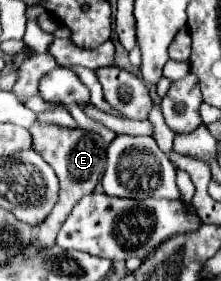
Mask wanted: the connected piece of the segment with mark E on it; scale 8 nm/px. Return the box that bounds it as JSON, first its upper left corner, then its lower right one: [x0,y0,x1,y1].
[30,120,106,248]

